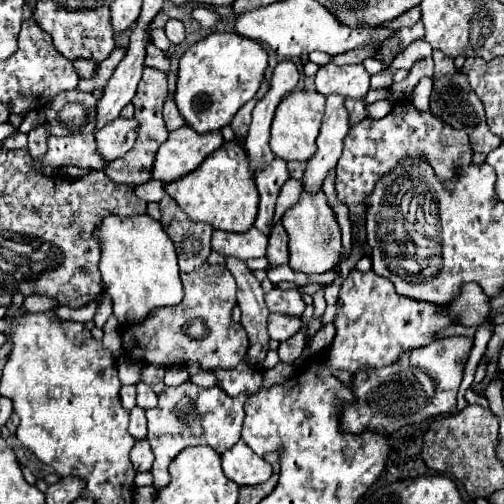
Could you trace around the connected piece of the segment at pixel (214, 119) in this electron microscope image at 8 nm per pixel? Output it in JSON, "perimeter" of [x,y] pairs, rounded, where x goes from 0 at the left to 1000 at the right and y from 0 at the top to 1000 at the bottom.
{"perimeter":[[[415,65],[355,117],[347,200],[367,244],[395,264],[431,260],[458,244],[482,204],[506,192],[530,137],[530,101],[474,65]]]}

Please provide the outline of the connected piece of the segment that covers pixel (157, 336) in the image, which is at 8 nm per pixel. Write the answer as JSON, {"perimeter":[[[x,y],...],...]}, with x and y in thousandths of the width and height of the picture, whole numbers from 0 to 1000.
{"perimeter":[[[403,522],[379,546],[359,542],[367,589],[347,609],[312,609],[288,637],[244,649],[244,692],[256,708],[276,720],[308,724],[351,724],[351,720],[395,720],[399,732],[458,732],[494,692],[494,673],[478,645],[458,637],[458,613],[466,609],[470,562],[446,526]]]}

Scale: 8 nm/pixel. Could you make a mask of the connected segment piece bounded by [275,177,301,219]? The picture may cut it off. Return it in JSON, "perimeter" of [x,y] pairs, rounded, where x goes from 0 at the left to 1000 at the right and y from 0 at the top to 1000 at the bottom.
{"perimeter":[[[569,355],[565,371],[558,371],[558,387],[550,391],[550,411],[546,411],[546,431],[562,431],[562,423],[581,411],[581,403],[589,403],[589,395],[597,391],[597,363],[589,355]]]}

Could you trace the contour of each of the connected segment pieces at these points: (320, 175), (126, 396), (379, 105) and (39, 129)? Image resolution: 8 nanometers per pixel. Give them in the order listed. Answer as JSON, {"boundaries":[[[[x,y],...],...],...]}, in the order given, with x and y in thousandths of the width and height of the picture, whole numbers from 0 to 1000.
{"boundaries":[[[[653,188],[645,208],[645,236],[637,248],[637,264],[629,272],[629,300],[609,315],[609,335],[597,355],[601,375],[629,383],[641,371],[645,351],[661,331],[669,331],[669,315],[681,300],[681,276],[692,260],[688,220],[681,212],[673,188]]],[[[268,764],[240,768],[240,804],[248,812],[264,812],[268,808]]],[[[744,200],[728,212],[732,228],[728,236],[752,236],[752,232],[764,232],[772,220],[780,216],[780,204],[768,204],[768,200]]],[[[73,248],[58,260],[58,308],[65,315],[77,315],[93,300],[93,256],[85,248]]]]}

